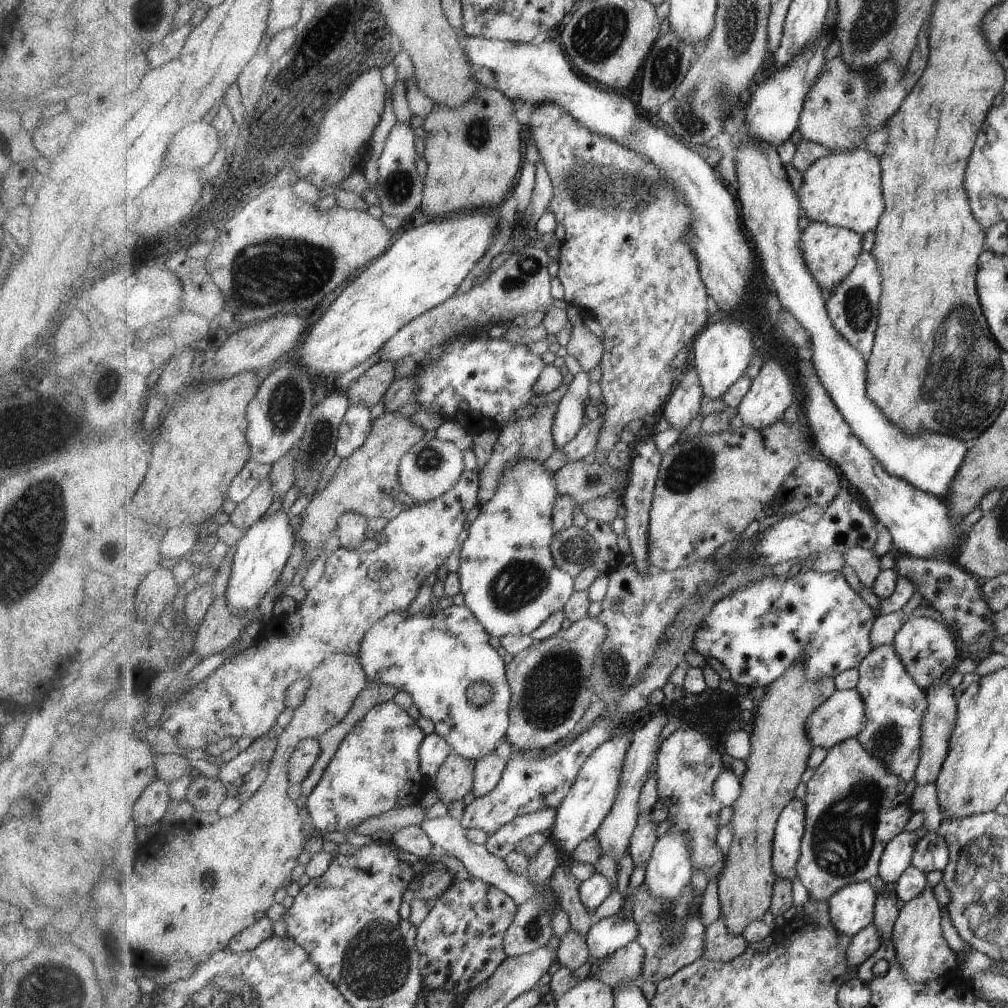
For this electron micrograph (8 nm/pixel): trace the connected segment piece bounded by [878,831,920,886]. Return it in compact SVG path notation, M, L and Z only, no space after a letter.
M914 831L902 832L887 845L878 875L885 884L895 886L905 870L912 865L919 840Z

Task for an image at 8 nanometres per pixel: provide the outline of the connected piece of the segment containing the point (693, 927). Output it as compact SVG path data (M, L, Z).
M643 882L632 895L632 918L639 924L640 933L637 937L645 949L645 964L643 964L642 978L654 985L659 984L662 980L675 976L679 970L693 964L696 960L703 957L705 950L706 930L699 918L699 911L689 916L693 906L701 906L705 894L702 892L699 896L693 886L688 886L683 890L679 900L663 900L655 898L649 888Z

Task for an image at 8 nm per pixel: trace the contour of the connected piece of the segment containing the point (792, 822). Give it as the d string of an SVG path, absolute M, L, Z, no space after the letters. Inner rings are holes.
M793 799L781 813L776 826L772 865L777 877L791 882L798 879L798 862L802 853L806 822L806 802Z

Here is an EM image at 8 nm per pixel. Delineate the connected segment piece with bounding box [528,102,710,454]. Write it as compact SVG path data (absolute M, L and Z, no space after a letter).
M547 102L547 104L537 104L531 106L531 114L529 120L529 136L536 142L537 150L541 154L541 160L546 167L553 184L553 198L549 203L549 212L557 215L559 224L565 228L565 238L560 242L560 257L558 258L559 270L558 279L564 287L563 300L568 306L578 306L581 310L587 312L595 318L603 329L602 341L604 344L604 355L600 364L602 370L602 377L600 378L600 386L602 390L603 403L606 407L605 412L605 426L601 430L599 442L597 442L597 452L606 454L613 450L615 442L621 440L619 432L621 426L631 424L637 418L643 419L645 416L655 414L657 410L661 410L661 406L666 404L673 391L673 366L671 360L689 344L693 342L707 326L709 322L709 296L706 282L703 280L702 271L699 266L699 258L695 254L695 250L691 248L691 244L687 242L687 230L693 222L691 216L691 206L683 200L685 196L677 194L675 184L667 182L665 172L661 168L657 168L649 158L645 158L643 154L627 148L627 146L617 142L609 136L603 134L595 134L591 132L587 126L581 126L571 114L567 114L567 110L563 110L559 104Z

